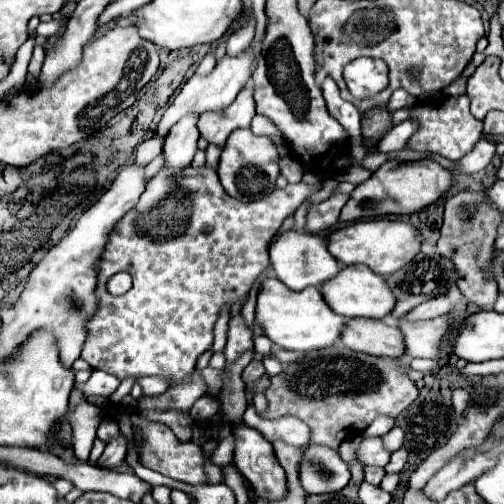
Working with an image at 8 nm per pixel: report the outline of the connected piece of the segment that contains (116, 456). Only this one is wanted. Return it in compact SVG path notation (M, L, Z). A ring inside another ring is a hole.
M121 435L105 445L105 451L99 457L97 465L103 469L117 469L121 465L121 461L125 459L125 451L127 451L127 445L125 445L125 437Z

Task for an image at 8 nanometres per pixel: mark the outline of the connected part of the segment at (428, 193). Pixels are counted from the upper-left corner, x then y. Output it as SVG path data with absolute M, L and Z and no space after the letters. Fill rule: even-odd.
M433 159L413 161L413 163L395 163L387 161L377 171L371 173L367 181L355 187L349 201L341 211L341 221L355 221L361 217L379 217L379 215L411 215L431 203L435 203L445 191L453 187L453 173L443 169Z

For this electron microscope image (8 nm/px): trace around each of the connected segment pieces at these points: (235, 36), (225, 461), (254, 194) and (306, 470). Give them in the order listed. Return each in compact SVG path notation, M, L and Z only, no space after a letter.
M247 15L243 27L235 29L229 35L229 39L227 39L227 53L229 55L241 53L243 49L247 49L247 45L253 41L253 37L255 37L255 17L253 15Z
M227 437L223 439L217 449L211 453L211 461L217 465L217 467L225 467L229 465L233 459L233 437Z
M235 129L221 153L217 173L219 181L233 199L239 201L255 201L261 197L267 197L275 189L275 179L279 175L279 155L277 149L273 147L269 137L257 137L251 133L251 129Z
M313 445L305 453L305 459L301 461L299 477L303 489L313 495L313 493L341 491L349 483L351 473L349 467L341 461L337 451Z

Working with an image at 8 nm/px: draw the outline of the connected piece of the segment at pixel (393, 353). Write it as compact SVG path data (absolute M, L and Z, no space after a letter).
M363 317L349 319L343 333L343 345L353 351L377 357L403 357L403 335L385 321L369 321Z

